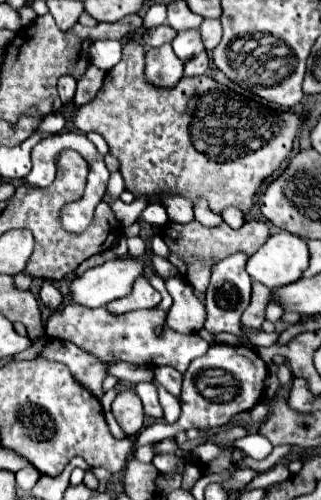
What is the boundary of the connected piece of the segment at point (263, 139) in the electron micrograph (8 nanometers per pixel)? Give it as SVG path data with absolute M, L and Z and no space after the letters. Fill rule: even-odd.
M131 40L129 44L125 44L125 46L123 46L123 58L121 58L121 62L119 62L117 66L113 66L113 68L105 74L101 92L97 92L97 96L95 96L89 104L85 104L85 106L79 108L77 118L73 120L75 126L77 126L81 132L99 132L99 134L105 138L105 142L109 144L109 154L115 156L115 158L121 162L121 174L123 174L123 180L125 180L125 190L129 190L135 198L147 196L147 198L151 198L151 202L159 202L159 204L161 204L159 198L161 198L163 194L179 194L179 196L189 198L191 202L195 202L197 198L205 198L205 200L209 202L211 212L215 212L215 214L221 214L223 208L227 208L227 206L235 206L235 208L239 208L239 210L243 210L243 212L249 212L249 210L255 206L255 202L257 202L255 198L259 196L261 184L263 184L271 174L275 174L275 172L281 168L281 164L289 158L291 148L293 148L293 140L295 140L297 132L301 130L301 126L305 124L303 116L299 116L299 114L295 114L295 112L271 110L269 106L257 104L255 98L247 98L247 96L241 96L241 94L229 94L229 90L227 90L225 86L221 86L219 82L215 82L213 78L207 78L207 76L193 76L193 78L183 76L183 80L181 80L177 86L173 86L171 90L169 90L169 88L155 88L155 86L147 84L145 78L143 78L143 68L145 68L145 60L143 60L143 58L145 58L145 50L143 50L143 46L141 46L139 42Z

